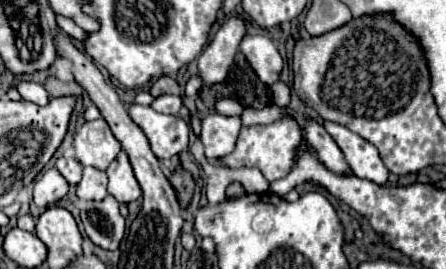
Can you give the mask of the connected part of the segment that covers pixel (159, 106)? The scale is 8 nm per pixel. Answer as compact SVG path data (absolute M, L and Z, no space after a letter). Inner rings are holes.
M162 94L152 102L152 108L162 114L178 114L180 106L182 106L182 98L172 96L172 94Z

